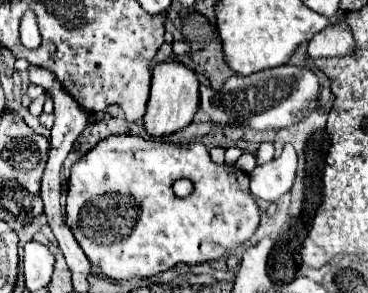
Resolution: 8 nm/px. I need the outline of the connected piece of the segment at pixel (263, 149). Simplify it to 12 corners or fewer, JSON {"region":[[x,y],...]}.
{"region":[[262,143],[254,153],[256,165],[274,159],[274,145]]}

